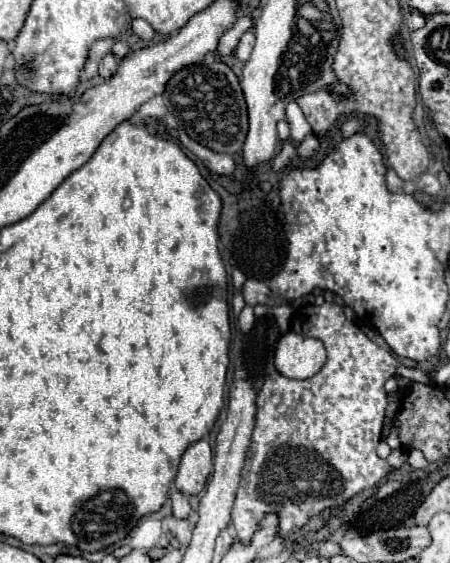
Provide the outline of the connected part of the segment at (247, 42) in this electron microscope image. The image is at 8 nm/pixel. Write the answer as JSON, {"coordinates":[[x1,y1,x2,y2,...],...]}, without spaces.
{"coordinates":[[247,30,247,32,241,36,241,40,239,40,237,48,235,48,235,56,237,56,241,62,247,62,247,60,249,60,249,54,251,54,251,50,253,50,253,42,255,42,255,34,253,34,251,30]]}

